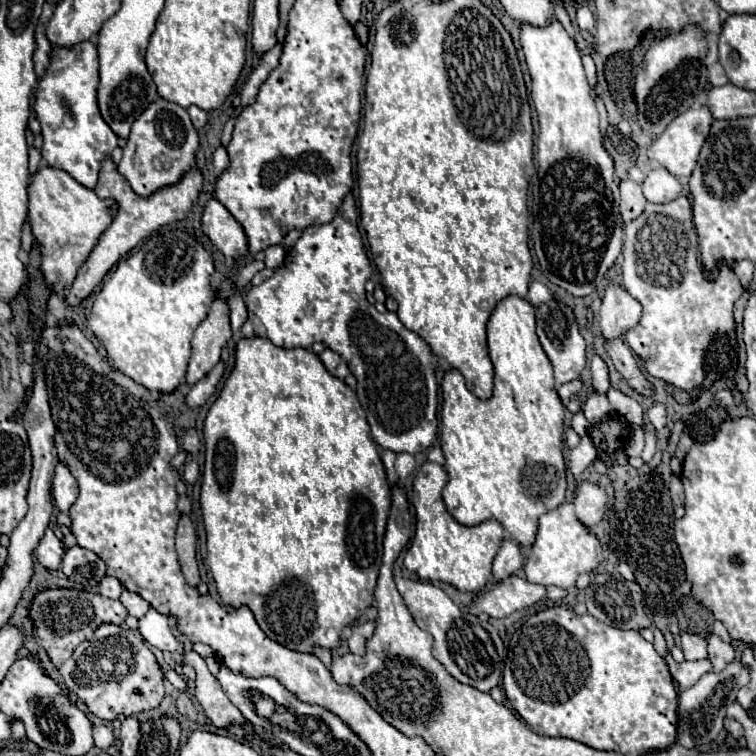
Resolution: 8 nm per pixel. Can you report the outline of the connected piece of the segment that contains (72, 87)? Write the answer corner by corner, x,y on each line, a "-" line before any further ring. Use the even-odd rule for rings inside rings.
83,42
73,48
53,48
51,64
45,76
39,80
35,96
35,114
43,136
41,156
49,166
65,170
89,190
95,190
101,162
117,146
115,132
105,124
97,108
97,86
97,48
93,42

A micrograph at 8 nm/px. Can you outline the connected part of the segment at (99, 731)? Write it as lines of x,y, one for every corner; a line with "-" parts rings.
95,726
93,740
95,740
95,748
107,750
115,742
115,736
113,736
113,730
109,726

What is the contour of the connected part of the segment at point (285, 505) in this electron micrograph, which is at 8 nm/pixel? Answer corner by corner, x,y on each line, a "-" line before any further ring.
261,336
241,338
235,344
235,366
229,378
225,380
217,400
211,404
207,412
203,426
203,440
205,440
205,468
201,480
201,510
207,532
205,562
213,574
221,600
235,608
247,606
253,612
261,630
271,640
291,650
313,652
313,646
335,648
339,644
339,632
371,606
377,574
381,568
387,516
391,508
391,488
385,478
383,462
379,458
377,446
369,436
369,424
365,420
365,412
355,392
343,380
333,378
333,374
329,374
325,366
321,366
319,356
307,348
287,350
273,346
269,338

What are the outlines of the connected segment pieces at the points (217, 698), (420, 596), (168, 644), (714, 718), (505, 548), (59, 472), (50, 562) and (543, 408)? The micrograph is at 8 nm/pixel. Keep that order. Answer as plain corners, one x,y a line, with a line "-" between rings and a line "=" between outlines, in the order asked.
189,652
183,656
187,664
191,664
197,672
197,682
195,682
195,696
201,702
207,718
217,726
217,728
231,728
231,726
247,726
245,718
241,718
241,712
229,702
225,696
219,680
209,672
205,660
197,656
195,652
=
393,568
393,578
395,578
397,590
399,590
399,594
401,594
405,606
409,608
409,612
411,612
415,624
417,624
421,630
425,630
425,632
429,632
429,634
433,636
433,640
435,640
435,642
433,642
433,656
445,666
445,670
447,670
453,678
457,678
459,682
469,684
469,686
473,686
473,688
477,688
477,690
481,690
481,692
489,692
493,686
497,686
497,684
501,682
501,668
503,668
503,664
501,664
499,658
497,658
497,662
493,662
493,674
487,674
487,672
471,672
471,668
467,666
467,662
465,662
465,664
459,664
459,662
453,658
453,654
449,652
447,632
463,620
465,612
463,612
459,606
455,606
453,600
451,600
441,588
433,586
431,582
421,582
421,580
403,578
401,572
399,572
399,568
=
149,608
149,612
139,620
139,632
145,642
149,642
153,648
167,650
167,652
181,652
183,646
173,636
167,616
159,614
155,608
=
735,658
721,672
709,672
699,678
699,682
679,694
679,726
677,726
677,742
685,748
709,746
723,728
721,714
725,714
727,704
731,704
737,696
737,690
749,682
749,670
741,666
741,658
=
505,538
501,542
501,546
499,546
499,552
497,552
495,560
493,560
493,576
495,576
495,580
497,582
505,580
507,576
519,572
521,568
523,568
523,554
521,554
519,546
513,540
=
59,462
55,468
55,478
53,478
53,500
59,512
69,512
73,502
77,500
79,488
71,472
=
51,528
45,530
45,536
41,538
39,546
35,548
35,558
39,560
39,564
47,570
57,570
61,560
65,554
65,546
63,542
53,534
=
507,296
495,306
487,322
487,346
495,368
495,386
489,400
473,396
465,386
463,374
455,368
447,370
441,380
443,408
439,430
441,448
447,460
445,470
449,474
449,482
443,488
443,502
457,522
475,526
495,518
503,524
515,542
529,548
535,542
537,518
543,512
555,510
565,498
567,482
561,454
565,408
555,390
549,358
545,356
535,334
535,308
527,300
519,296

